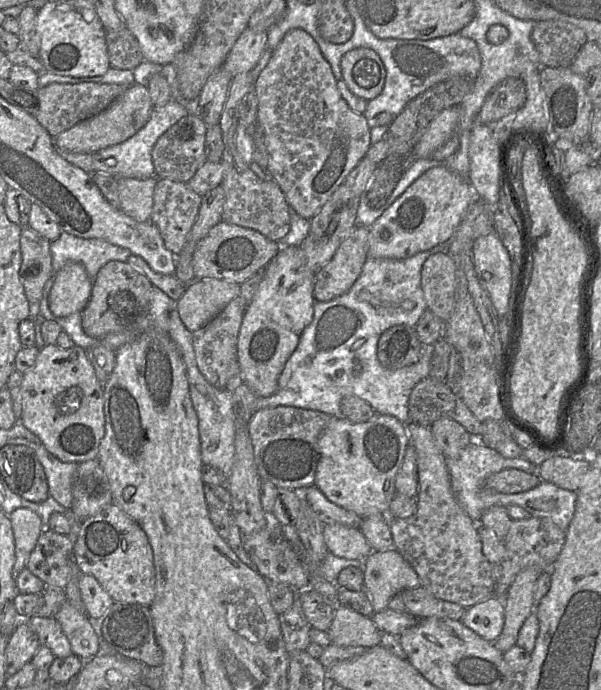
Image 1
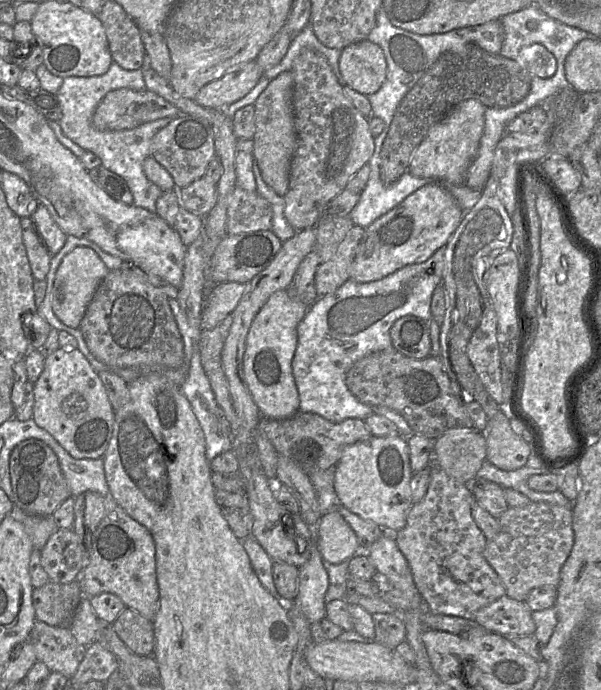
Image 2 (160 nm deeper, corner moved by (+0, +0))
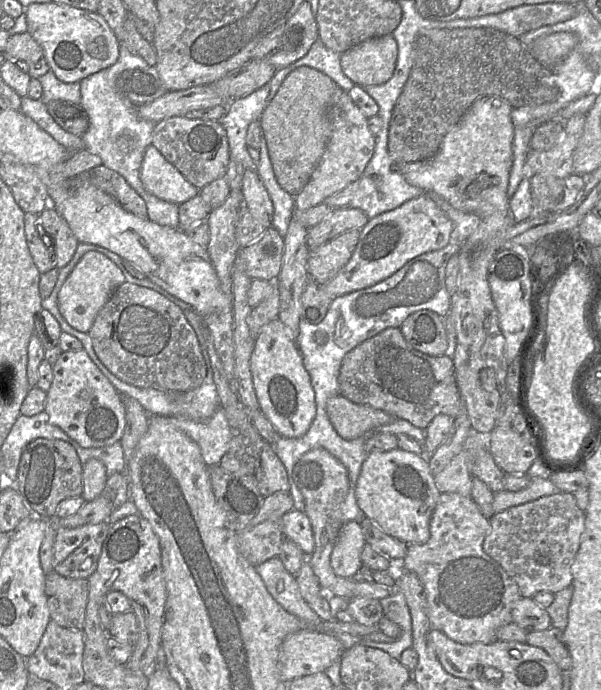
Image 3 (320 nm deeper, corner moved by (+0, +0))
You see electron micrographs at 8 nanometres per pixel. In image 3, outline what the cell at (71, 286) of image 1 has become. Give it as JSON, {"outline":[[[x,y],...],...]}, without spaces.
{"outline":[[[89,251],[84,254],[58,292],[58,309],[71,327],[88,332],[98,311],[113,291],[125,281],[122,271],[112,260],[100,252]]]}

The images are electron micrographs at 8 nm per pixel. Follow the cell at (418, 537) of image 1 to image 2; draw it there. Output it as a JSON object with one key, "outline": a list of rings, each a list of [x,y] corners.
{"outline":[[[431,462],[426,495],[411,507],[404,528],[393,533],[397,547],[409,564],[416,588],[427,610],[432,613],[473,620],[479,609],[506,595],[505,586],[498,574],[484,558],[487,540],[472,517],[473,502],[470,485],[451,478],[435,462]]]}

